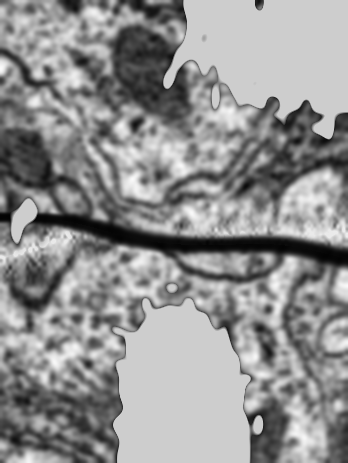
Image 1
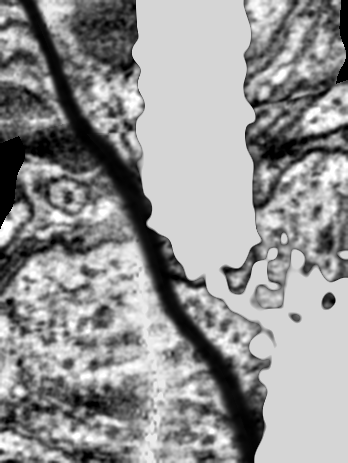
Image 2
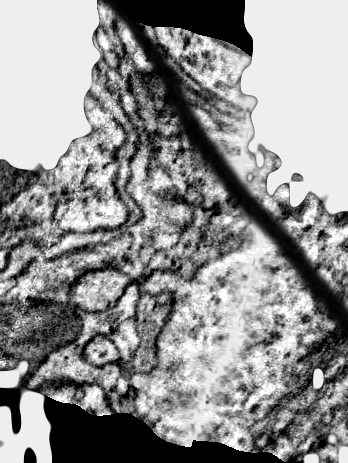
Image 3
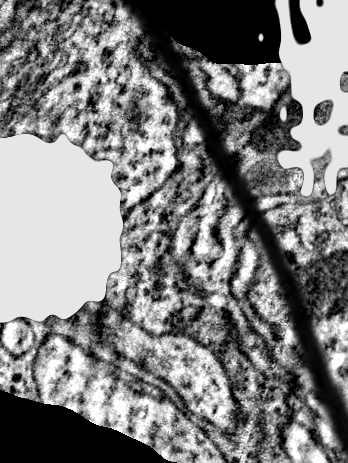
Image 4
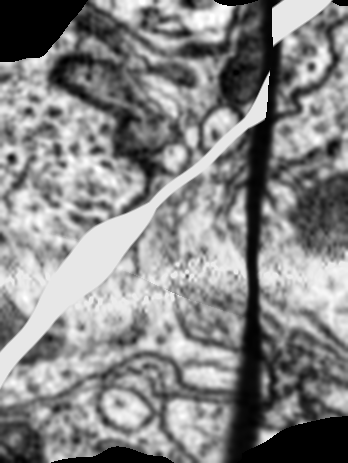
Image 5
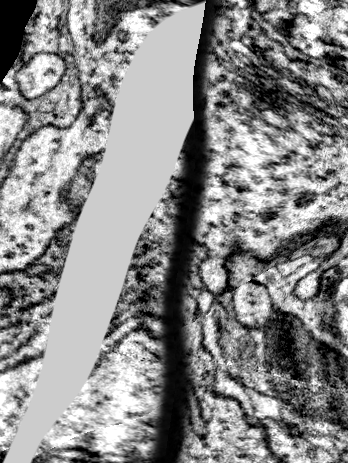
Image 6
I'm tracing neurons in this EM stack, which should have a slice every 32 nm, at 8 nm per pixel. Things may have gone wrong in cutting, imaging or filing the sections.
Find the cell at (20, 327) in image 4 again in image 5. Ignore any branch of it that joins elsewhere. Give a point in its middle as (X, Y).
(126, 411)

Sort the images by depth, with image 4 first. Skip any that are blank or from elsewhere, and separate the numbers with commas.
4, 1, 5, 6, 3, 2

